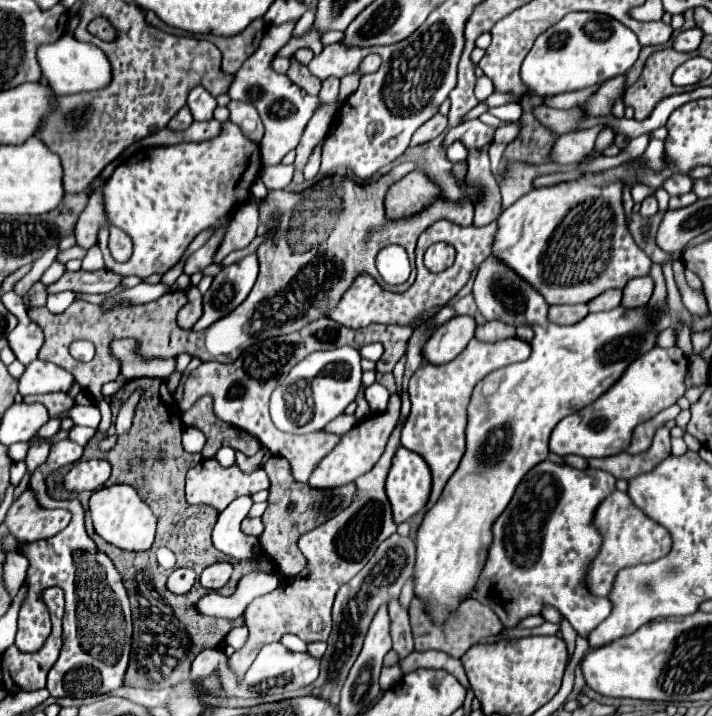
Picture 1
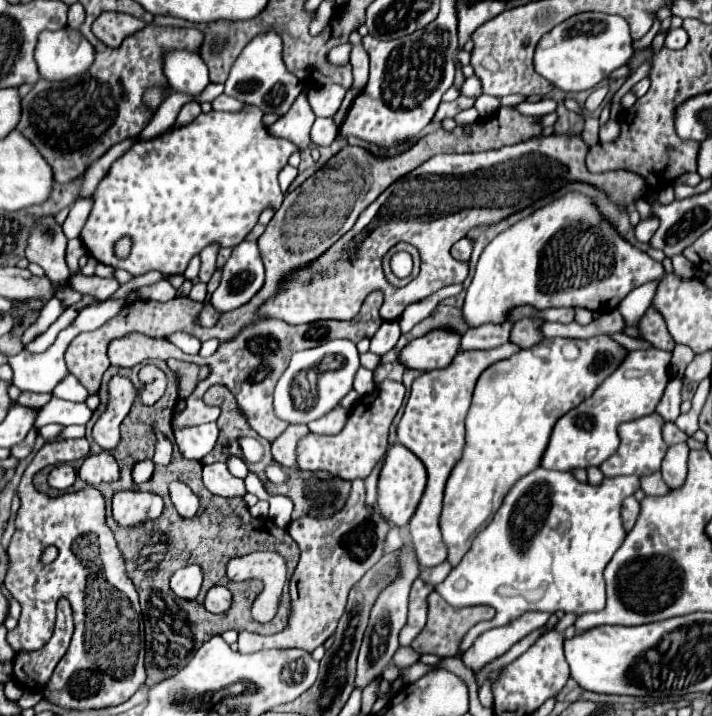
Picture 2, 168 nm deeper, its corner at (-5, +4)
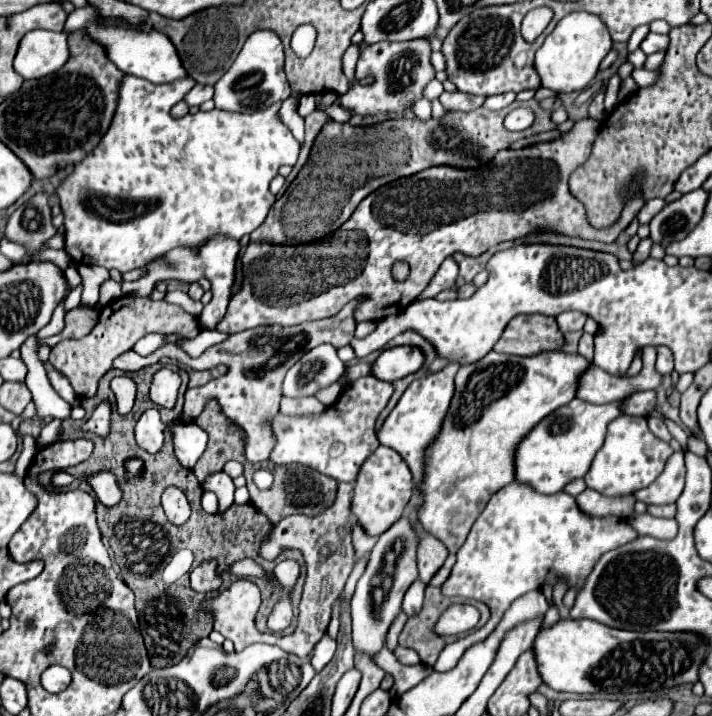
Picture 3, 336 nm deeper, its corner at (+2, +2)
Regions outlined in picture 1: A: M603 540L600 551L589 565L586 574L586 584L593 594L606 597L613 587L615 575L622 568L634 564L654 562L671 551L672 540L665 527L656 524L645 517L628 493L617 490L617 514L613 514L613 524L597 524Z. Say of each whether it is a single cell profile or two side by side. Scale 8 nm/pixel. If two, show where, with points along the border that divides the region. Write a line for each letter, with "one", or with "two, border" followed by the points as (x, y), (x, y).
A: one

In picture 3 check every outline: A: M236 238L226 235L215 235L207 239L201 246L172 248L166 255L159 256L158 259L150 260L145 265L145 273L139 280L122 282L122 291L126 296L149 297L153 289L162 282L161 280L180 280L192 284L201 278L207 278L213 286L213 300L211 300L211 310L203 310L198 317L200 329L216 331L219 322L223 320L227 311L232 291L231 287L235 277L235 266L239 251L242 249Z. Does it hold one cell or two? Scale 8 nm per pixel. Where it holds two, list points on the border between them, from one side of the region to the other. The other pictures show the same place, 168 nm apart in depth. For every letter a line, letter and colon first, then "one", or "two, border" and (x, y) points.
A: one

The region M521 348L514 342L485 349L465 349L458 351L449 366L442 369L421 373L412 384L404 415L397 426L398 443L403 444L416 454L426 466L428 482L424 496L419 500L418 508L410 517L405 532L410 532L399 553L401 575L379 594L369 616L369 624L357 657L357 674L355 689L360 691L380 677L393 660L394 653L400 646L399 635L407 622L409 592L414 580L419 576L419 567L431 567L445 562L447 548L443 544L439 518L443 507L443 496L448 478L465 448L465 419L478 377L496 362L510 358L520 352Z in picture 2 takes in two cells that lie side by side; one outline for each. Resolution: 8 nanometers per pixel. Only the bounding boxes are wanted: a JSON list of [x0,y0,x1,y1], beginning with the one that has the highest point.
[[397,341,520,567],[355,541,419,691]]

